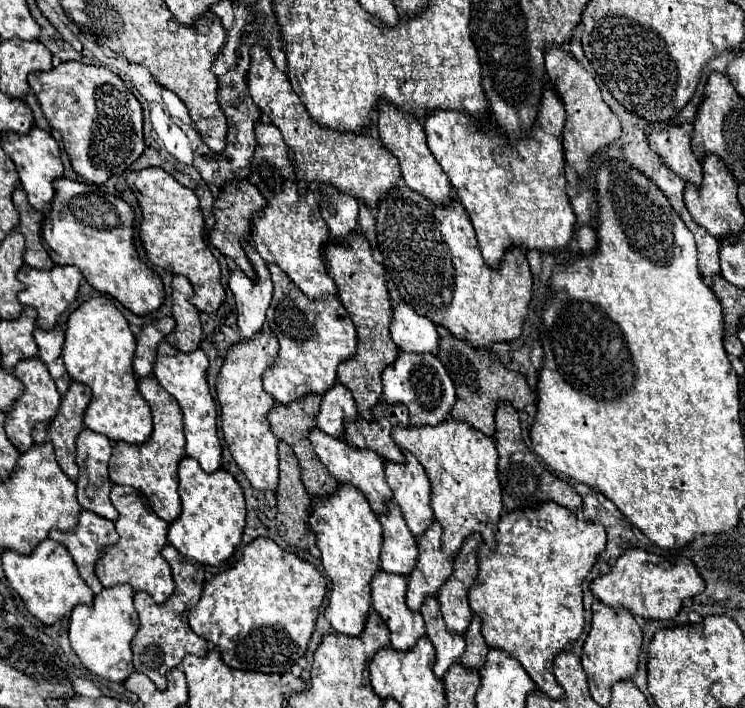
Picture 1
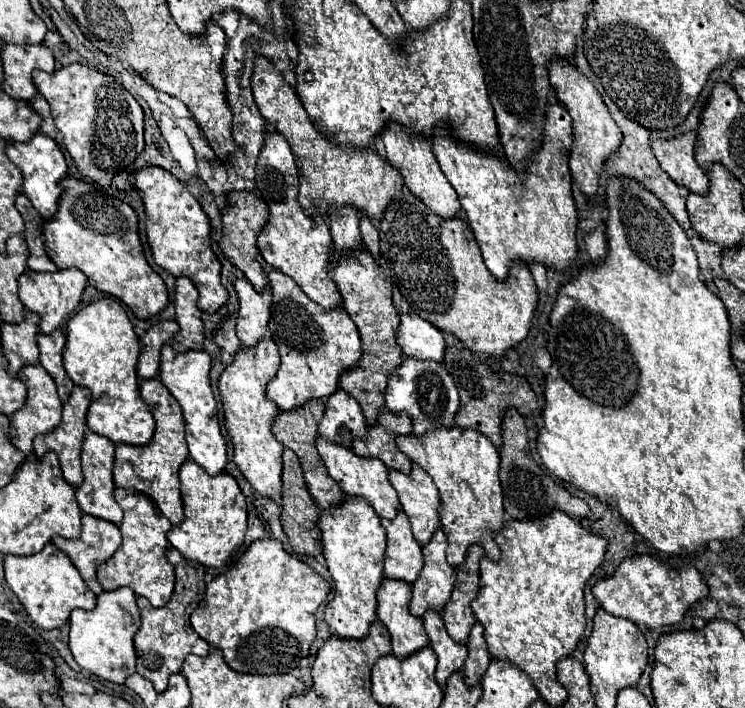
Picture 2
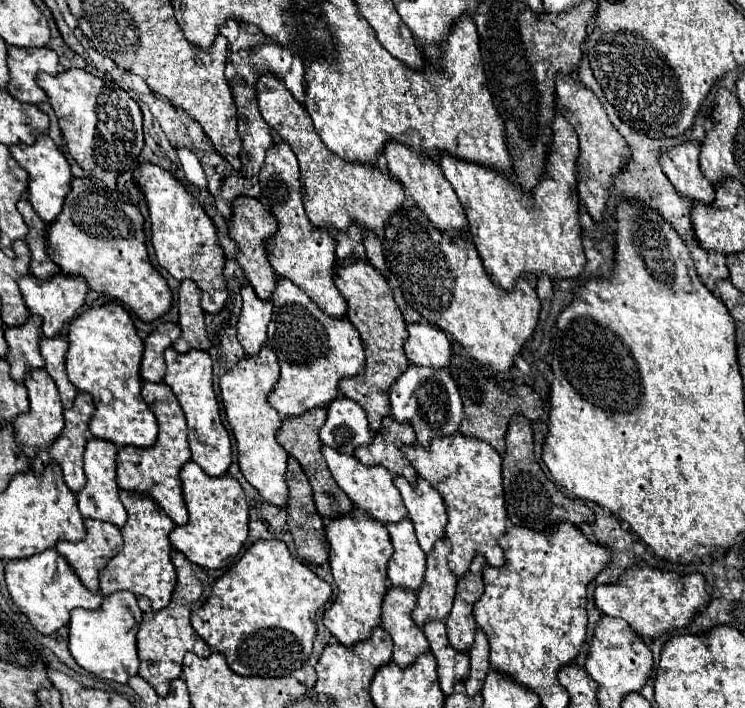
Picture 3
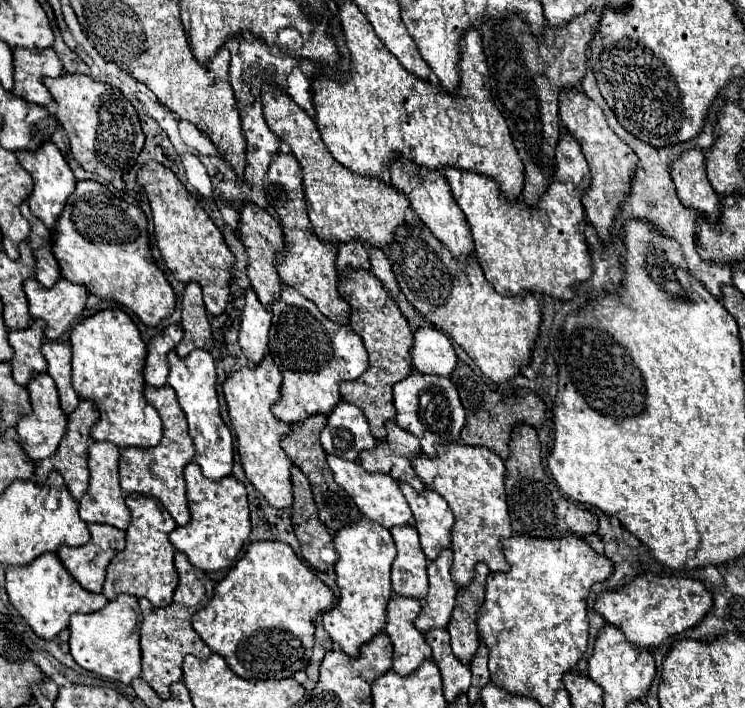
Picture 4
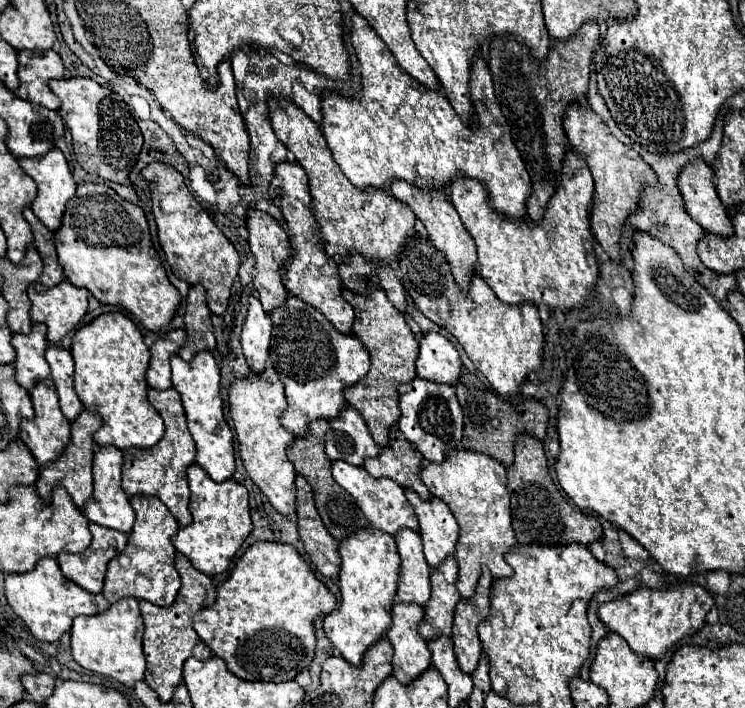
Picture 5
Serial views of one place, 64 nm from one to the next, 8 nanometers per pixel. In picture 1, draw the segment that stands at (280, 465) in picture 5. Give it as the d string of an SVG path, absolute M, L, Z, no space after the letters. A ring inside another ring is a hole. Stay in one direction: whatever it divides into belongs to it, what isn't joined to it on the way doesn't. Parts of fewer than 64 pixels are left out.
M262 328L250 340L240 340L230 346L226 360L216 378L216 398L222 410L222 434L232 452L234 462L258 490L274 490L278 486L278 438L270 430L268 412L274 398L262 388L262 372L274 362L278 340L270 328Z

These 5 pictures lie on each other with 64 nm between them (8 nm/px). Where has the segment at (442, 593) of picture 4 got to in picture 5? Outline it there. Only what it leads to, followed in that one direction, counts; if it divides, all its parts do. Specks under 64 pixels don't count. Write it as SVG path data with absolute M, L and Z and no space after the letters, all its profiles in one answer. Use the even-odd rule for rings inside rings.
M448 556L444 562L432 568L430 572L432 596L424 606L424 618L418 626L422 638L430 640L434 636L450 636L454 606L460 600L460 594L454 584L456 576L458 576L458 566L454 556Z

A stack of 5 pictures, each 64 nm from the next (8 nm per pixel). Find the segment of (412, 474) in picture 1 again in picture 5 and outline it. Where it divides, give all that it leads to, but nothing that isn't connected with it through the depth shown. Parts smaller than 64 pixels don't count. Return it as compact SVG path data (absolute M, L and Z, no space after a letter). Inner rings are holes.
M406 488L404 492L420 522L418 532L422 538L426 562L434 568L454 552L460 528L448 504L442 502L440 498L430 496L428 500L420 500L420 496L412 488Z

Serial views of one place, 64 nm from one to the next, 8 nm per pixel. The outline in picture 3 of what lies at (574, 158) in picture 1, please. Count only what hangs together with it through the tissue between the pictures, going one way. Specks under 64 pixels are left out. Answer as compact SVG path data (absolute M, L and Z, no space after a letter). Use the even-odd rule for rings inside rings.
M562 74L554 78L556 84L556 106L558 110L570 120L578 134L580 142L580 152L578 152L578 194L584 200L590 216L598 222L604 218L604 208L606 208L606 196L612 186L612 176L622 168L622 160L626 160L626 142L622 140L620 132L612 126L602 102L590 88L586 88L576 76Z

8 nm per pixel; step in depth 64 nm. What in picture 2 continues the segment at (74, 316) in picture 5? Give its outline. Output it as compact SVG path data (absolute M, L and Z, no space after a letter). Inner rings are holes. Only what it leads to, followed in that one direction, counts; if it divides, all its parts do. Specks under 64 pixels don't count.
M26 268L18 278L20 284L20 302L40 316L40 330L44 334L52 334L66 316L80 304L82 292L86 288L86 276L78 268L66 268L58 272L34 272Z

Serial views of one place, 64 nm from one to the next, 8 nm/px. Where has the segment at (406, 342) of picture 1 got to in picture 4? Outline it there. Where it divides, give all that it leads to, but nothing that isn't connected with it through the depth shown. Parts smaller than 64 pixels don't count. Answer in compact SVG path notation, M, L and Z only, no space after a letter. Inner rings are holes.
M416 328L410 348L412 364L418 372L450 376L458 362L450 338L436 328Z

